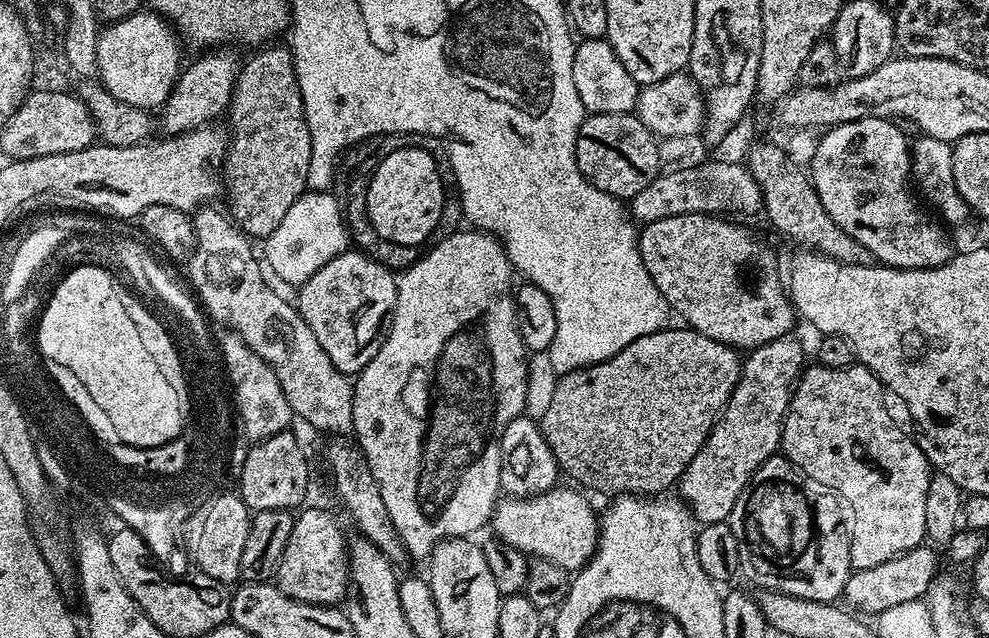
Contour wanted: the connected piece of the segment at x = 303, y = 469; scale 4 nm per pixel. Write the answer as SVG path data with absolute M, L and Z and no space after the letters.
M292 430L279 432L265 440L257 440L251 445L240 472L239 486L238 494L252 512L287 512L299 509L305 503L303 500L308 496L308 456L304 453L303 446L296 441Z

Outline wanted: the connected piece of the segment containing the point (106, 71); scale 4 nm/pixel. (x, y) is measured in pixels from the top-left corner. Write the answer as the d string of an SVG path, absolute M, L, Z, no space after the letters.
M139 10L124 20L109 23L99 33L97 42L99 83L107 92L114 94L114 98L130 106L159 109L167 102L182 71L179 42L169 21L151 10Z

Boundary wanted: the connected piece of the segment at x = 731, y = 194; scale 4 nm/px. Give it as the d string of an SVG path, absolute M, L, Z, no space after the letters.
M712 160L709 164L700 164L697 168L677 167L675 170L661 171L659 176L646 186L637 196L632 197L630 201L630 215L637 225L643 226L652 224L655 220L662 218L674 218L678 214L687 212L707 212L709 214L724 214L729 208L732 212L757 212L761 211L764 195L747 167L743 163L731 164L728 160Z

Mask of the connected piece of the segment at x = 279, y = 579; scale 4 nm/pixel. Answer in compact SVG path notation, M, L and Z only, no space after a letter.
M307 508L296 516L290 530L290 542L286 542L286 550L280 565L276 567L274 583L282 594L292 600L300 600L304 604L336 606L350 592L348 544L339 522L330 513L320 508Z

